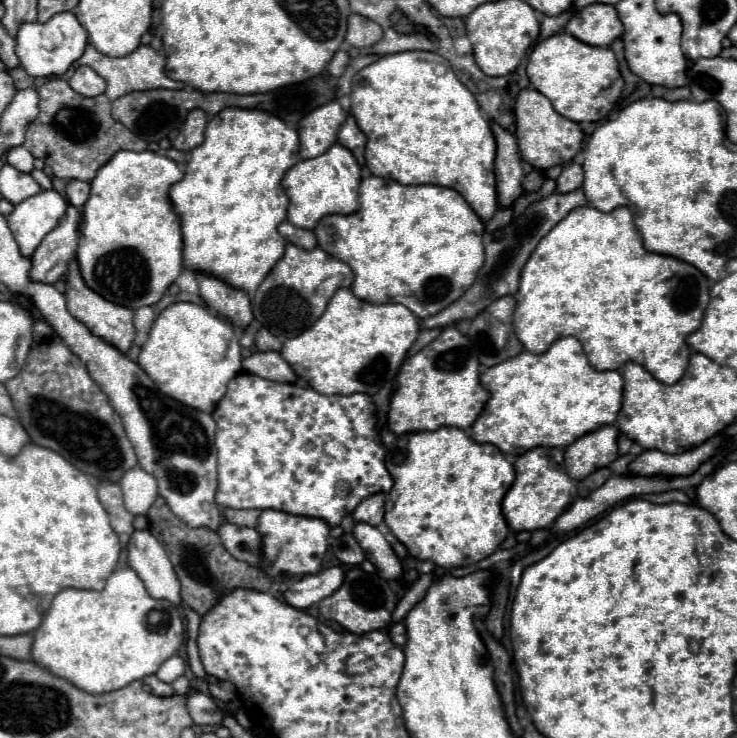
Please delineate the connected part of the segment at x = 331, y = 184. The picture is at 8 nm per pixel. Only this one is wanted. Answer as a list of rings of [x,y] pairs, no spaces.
[[[341,143],[331,145],[329,151],[325,151],[323,155],[319,155],[315,159],[299,161],[285,173],[285,177],[281,181],[281,185],[289,197],[287,221],[297,227],[303,227],[303,229],[313,229],[315,223],[325,215],[355,213],[359,207],[359,199],[357,199],[359,183],[361,183],[361,167],[359,167],[357,159],[353,157],[353,153],[349,149],[345,149]]]

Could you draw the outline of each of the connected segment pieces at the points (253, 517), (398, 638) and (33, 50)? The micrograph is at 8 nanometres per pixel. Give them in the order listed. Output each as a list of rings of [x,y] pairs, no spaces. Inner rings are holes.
[[[225,509],[223,515],[229,523],[241,525],[241,527],[255,527],[259,513],[261,513],[259,509]]]
[[[395,623],[395,625],[389,629],[389,637],[391,637],[391,641],[393,641],[397,647],[403,647],[405,641],[407,641],[405,625],[403,625],[403,623]]]
[[[57,13],[47,23],[23,23],[17,33],[17,57],[25,71],[33,77],[59,77],[63,75],[85,51],[85,27],[73,13]]]

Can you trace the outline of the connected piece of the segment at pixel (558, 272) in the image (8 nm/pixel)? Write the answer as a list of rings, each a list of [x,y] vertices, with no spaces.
[[[585,205],[573,209],[541,239],[521,271],[521,285],[515,297],[515,335],[529,353],[545,353],[553,341],[571,335],[581,341],[589,363],[597,371],[619,369],[623,363],[635,361],[657,377],[657,381],[673,385],[687,369],[691,349],[685,339],[701,325],[709,303],[709,283],[697,267],[667,255],[645,251],[643,239],[627,207],[601,213]]]

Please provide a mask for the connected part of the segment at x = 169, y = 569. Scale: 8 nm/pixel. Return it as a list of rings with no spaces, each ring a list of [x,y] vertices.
[[[135,531],[131,535],[127,563],[141,577],[153,599],[165,599],[175,607],[181,605],[181,585],[173,573],[173,565],[163,545],[149,531]]]

